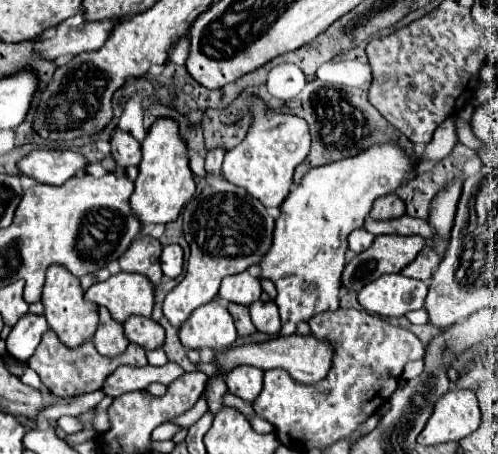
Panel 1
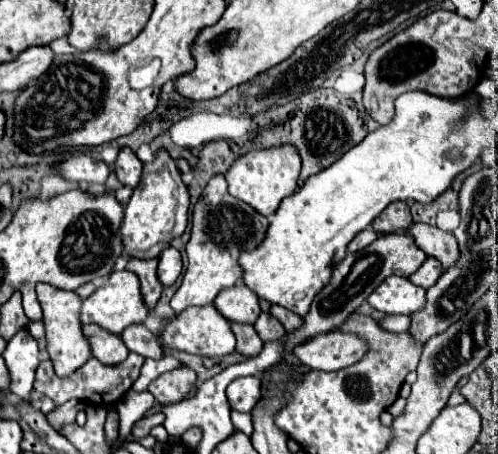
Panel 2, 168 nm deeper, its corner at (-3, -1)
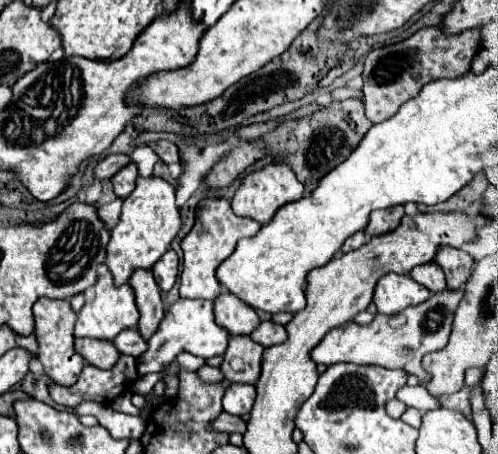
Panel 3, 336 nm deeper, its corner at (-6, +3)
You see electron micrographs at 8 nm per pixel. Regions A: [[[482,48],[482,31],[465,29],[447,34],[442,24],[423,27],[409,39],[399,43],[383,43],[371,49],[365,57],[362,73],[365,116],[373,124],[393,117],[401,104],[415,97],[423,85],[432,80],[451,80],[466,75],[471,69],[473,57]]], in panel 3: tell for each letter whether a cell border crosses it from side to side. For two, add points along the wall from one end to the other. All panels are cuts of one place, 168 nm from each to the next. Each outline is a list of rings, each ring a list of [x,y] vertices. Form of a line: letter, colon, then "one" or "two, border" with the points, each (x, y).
A: one

